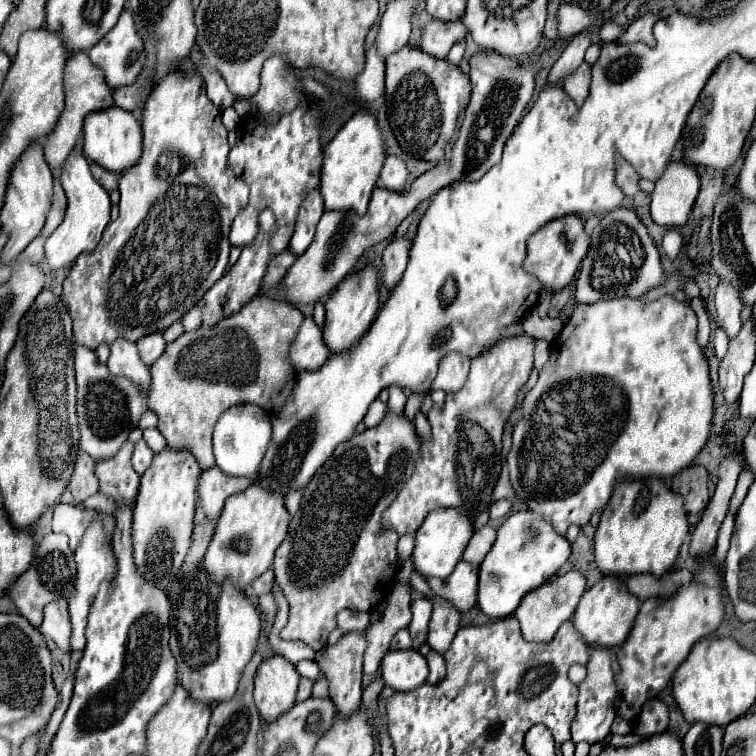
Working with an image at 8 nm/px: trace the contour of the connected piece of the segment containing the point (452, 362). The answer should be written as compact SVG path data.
M448 353L444 361L440 361L438 375L430 389L444 391L444 393L458 391L468 377L468 365L470 365L470 359L464 357L462 353Z

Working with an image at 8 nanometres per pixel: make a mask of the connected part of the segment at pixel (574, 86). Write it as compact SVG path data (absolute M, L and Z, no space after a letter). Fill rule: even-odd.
M582 63L574 73L570 73L562 81L562 87L574 101L584 101L588 95L588 83L590 83L590 65Z

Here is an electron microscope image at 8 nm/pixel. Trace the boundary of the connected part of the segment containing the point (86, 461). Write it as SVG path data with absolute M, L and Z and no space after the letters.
M86 453L78 455L78 461L76 461L76 467L74 467L70 485L68 485L72 497L78 505L98 491L98 479L94 475L94 465L96 463L90 455L86 455Z

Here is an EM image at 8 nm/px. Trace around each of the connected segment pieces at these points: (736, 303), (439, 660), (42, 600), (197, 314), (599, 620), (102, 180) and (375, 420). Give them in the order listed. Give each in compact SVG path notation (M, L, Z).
M720 281L716 287L716 295L714 295L714 303L716 303L716 319L718 325L728 333L728 337L736 337L736 333L742 327L742 319L740 319L740 311L744 307L744 303L738 297L740 293L736 293L736 289L732 289L732 285L728 285L726 281Z
M430 651L430 653L426 655L426 661L428 661L428 669L430 669L426 683L430 683L430 685L436 685L436 683L438 683L438 681L440 681L440 679L446 675L444 657L442 657L440 653L436 653L436 651Z
M48 533L40 541L40 547L38 547L36 557L32 561L32 567L8 587L8 595L10 595L12 603L16 605L18 613L22 617L26 617L34 627L38 627L42 623L42 609L50 601L68 599L72 595L72 591L74 591L74 569L76 569L76 565L74 565L74 555L68 549L68 537Z
M196 305L196 307L192 307L184 317L182 317L182 325L184 325L184 329L186 331L192 331L192 329L198 329L200 325L202 325L202 313L204 313L204 309L202 309L202 305Z
M604 577L596 585L592 585L580 599L576 613L572 617L572 623L576 631L584 637L588 645L602 645L602 647L618 647L628 637L634 619L638 615L640 601L636 595L632 595L624 581L618 577Z
M92 163L90 169L92 169L92 175L96 177L96 181L98 181L106 191L114 191L114 189L118 187L118 175L116 175L116 173L112 173L112 171L96 165L96 163Z
M376 399L376 401L370 405L370 409L368 409L366 417L364 417L364 425L366 425L366 429L376 427L376 425L382 421L384 415L386 415L386 405L380 403L380 399Z

